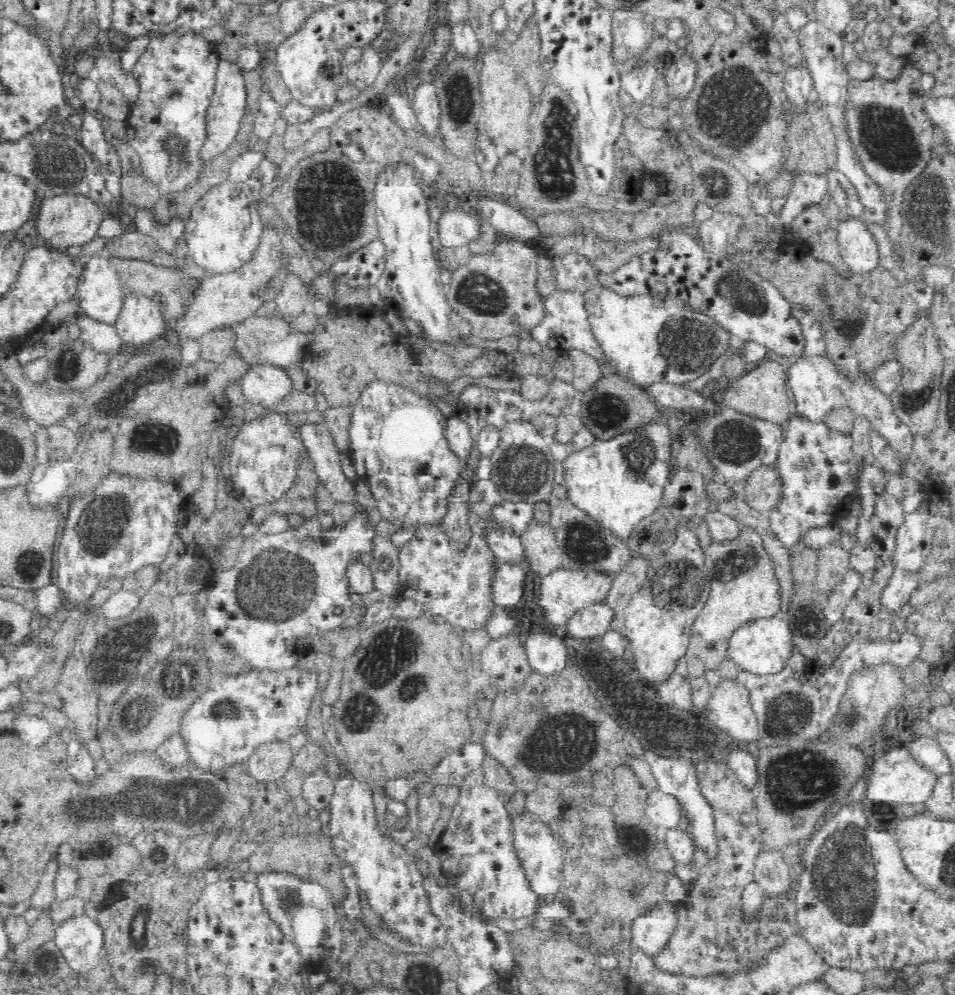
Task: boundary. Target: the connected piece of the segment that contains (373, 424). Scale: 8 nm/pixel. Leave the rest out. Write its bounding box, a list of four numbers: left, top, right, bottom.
[347,380,466,531]

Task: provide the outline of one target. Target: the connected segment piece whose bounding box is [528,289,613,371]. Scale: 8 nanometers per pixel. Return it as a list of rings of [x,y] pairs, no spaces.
[[[554,290],[544,300],[546,305],[546,316],[540,321],[538,326],[530,329],[529,337],[534,338],[542,344],[542,346],[554,346],[554,348],[574,348],[574,350],[582,350],[598,360],[598,364],[605,371],[613,371],[613,364],[604,356],[604,352],[600,351],[598,342],[590,330],[590,322],[586,312],[583,293],[574,290]]]

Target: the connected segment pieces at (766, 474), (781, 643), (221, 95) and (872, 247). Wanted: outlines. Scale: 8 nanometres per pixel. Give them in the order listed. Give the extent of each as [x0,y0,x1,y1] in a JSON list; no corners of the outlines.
[[745,466,781,513],[728,618,796,674],[200,60,247,160],[837,217,885,273]]

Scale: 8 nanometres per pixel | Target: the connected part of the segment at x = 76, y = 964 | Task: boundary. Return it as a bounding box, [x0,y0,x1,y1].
[51,914,102,976]

